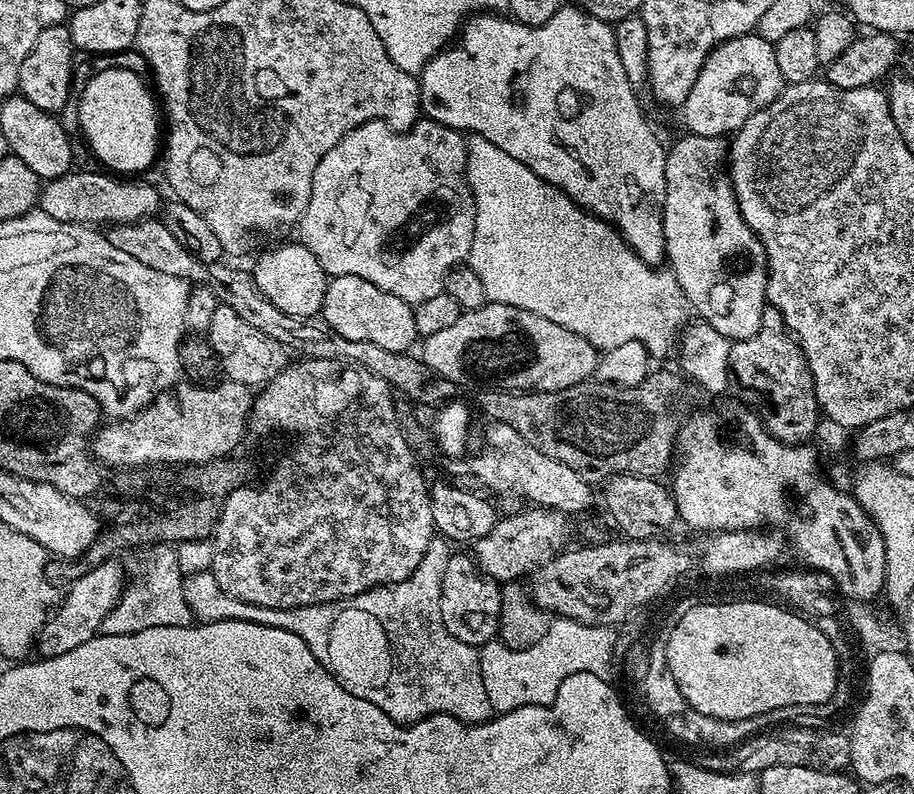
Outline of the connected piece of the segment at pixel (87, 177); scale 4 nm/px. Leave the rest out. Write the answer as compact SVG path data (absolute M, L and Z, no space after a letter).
M73 170L64 176L47 181L40 190L39 211L50 214L50 218L58 218L62 222L89 226L133 224L139 220L155 217L161 211L160 192L154 185L143 184L140 178L133 179L136 180L133 184L123 184L120 181L123 179L107 171L99 171Z

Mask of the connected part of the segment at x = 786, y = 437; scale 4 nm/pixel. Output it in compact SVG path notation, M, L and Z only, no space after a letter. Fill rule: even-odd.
M765 307L758 334L737 340L729 347L728 366L734 384L744 391L743 403L754 409L774 438L795 446L808 444L817 435L822 413L816 401L812 371L778 309Z

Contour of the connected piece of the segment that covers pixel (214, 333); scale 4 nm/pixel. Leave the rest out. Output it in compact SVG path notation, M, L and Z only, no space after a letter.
M221 303L210 322L206 333L208 345L214 350L216 360L223 375L227 379L249 386L268 384L282 369L290 363L289 349L274 338L262 334L262 330L254 330L242 314L238 314L228 304Z

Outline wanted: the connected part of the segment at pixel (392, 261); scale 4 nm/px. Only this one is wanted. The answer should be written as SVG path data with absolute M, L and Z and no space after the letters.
M427 118L417 120L415 126L406 132L395 132L387 120L371 120L350 130L341 138L338 146L326 150L322 162L318 162L318 170L314 170L310 202L298 225L299 243L303 244L306 250L310 250L310 254L314 254L314 258L318 258L318 266L322 266L322 270L329 278L334 276L366 278L366 282L374 282L374 286L378 286L378 290L394 294L394 298L402 298L402 302L413 306L434 298L434 294L444 291L444 283L452 269L467 261L470 246L474 242L476 207L470 186L465 180L467 146L465 133L458 132L455 128L447 128Z

